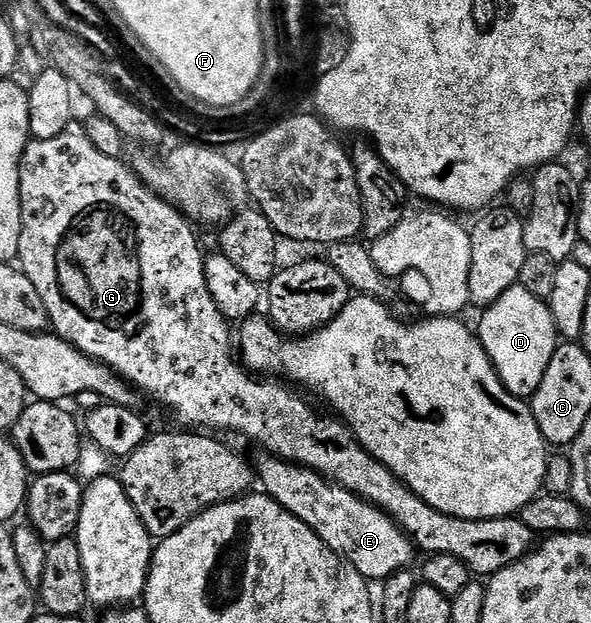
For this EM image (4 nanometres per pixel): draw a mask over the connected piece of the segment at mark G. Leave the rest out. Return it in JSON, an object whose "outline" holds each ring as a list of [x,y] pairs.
{"outline":[[[71,124],[60,136],[56,136],[52,140],[32,138],[22,154],[22,234],[18,266],[24,271],[25,276],[30,280],[30,284],[34,284],[34,288],[38,288],[38,296],[42,296],[42,304],[46,304],[46,312],[54,333],[60,338],[66,339],[71,346],[76,346],[86,356],[90,356],[102,363],[103,366],[115,370],[125,382],[135,387],[141,395],[149,394],[158,405],[165,406],[184,425],[181,427],[195,428],[200,432],[233,430],[234,433],[241,434],[242,437],[249,438],[252,442],[257,442],[262,448],[261,451],[274,454],[278,458],[284,458],[287,462],[295,462],[296,465],[304,467],[305,470],[318,472],[329,482],[334,482],[352,494],[357,494],[362,500],[366,500],[386,516],[390,516],[390,520],[394,520],[394,524],[412,539],[413,547],[417,551],[424,550],[425,555],[445,554],[446,556],[454,556],[454,560],[462,560],[462,564],[466,564],[473,575],[491,576],[502,572],[502,568],[506,568],[532,553],[537,545],[538,535],[530,528],[526,528],[526,524],[522,524],[522,520],[518,516],[491,518],[490,520],[462,520],[458,516],[446,516],[442,512],[438,512],[438,508],[430,508],[430,504],[426,504],[426,500],[422,500],[405,482],[398,480],[398,476],[394,476],[394,472],[390,472],[390,468],[386,468],[378,460],[374,460],[374,456],[370,456],[370,452],[366,452],[366,448],[362,448],[360,441],[352,435],[350,427],[344,425],[339,417],[327,418],[322,411],[315,410],[302,395],[295,394],[295,392],[300,392],[289,388],[283,381],[261,380],[257,375],[249,372],[243,361],[234,353],[233,327],[218,308],[218,304],[206,284],[206,268],[204,267],[206,254],[202,249],[202,242],[198,234],[196,238],[195,232],[192,231],[195,230],[193,223],[189,222],[179,210],[175,210],[165,198],[159,198],[136,175],[135,169],[129,163],[127,166],[126,163],[127,161],[114,156],[106,156],[106,152],[100,152],[90,140],[90,136],[84,134],[83,125],[80,124]]]}

